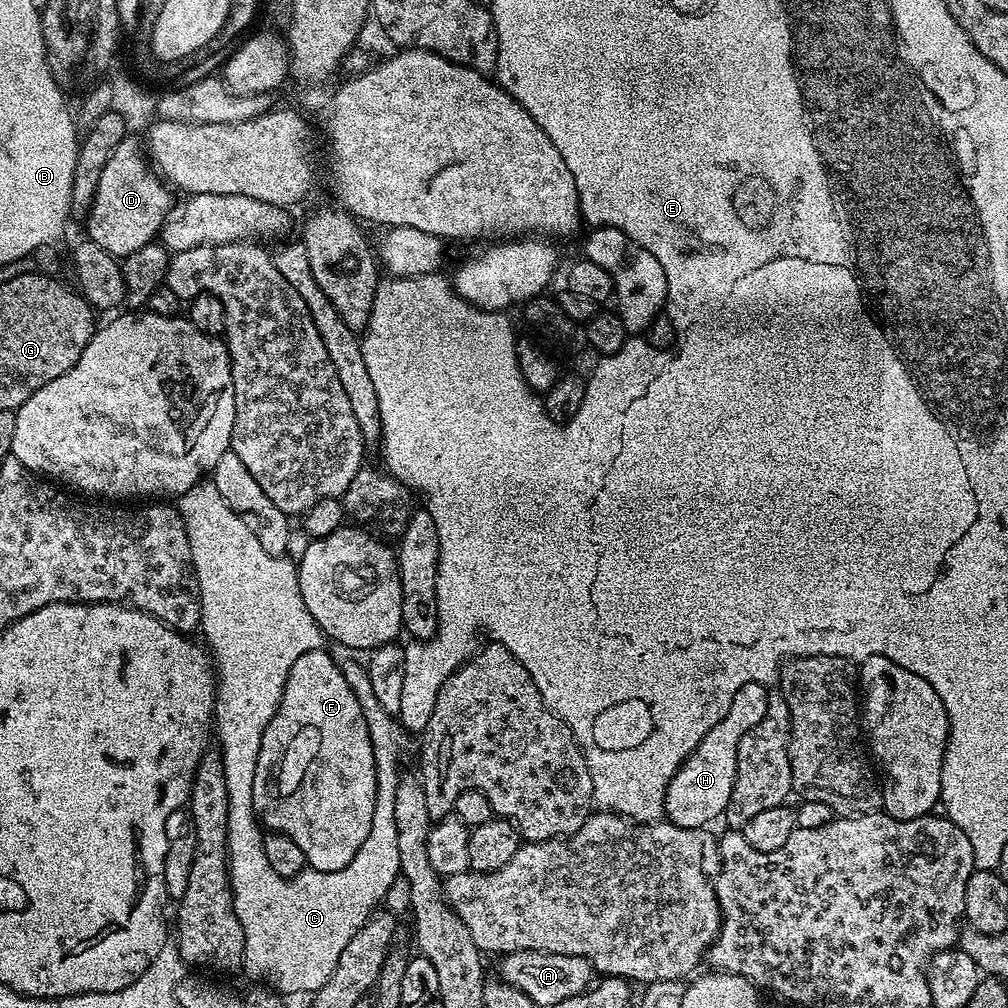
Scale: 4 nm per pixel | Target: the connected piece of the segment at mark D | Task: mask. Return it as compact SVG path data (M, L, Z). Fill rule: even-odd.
M128 134L118 142L102 170L97 192L86 215L87 239L117 258L134 254L134 250L142 250L142 246L153 243L174 207L173 189L153 171L142 151L141 141L139 144L136 140L135 135Z

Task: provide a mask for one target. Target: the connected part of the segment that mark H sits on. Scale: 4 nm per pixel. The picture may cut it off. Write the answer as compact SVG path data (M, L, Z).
M746 682L734 694L730 710L698 742L698 746L680 763L680 768L670 778L668 789L664 792L664 816L680 828L702 828L711 825L711 820L719 821L730 802L730 794L736 781L736 763L738 762L738 742L742 734L754 730L762 718L766 718L769 689L758 682Z

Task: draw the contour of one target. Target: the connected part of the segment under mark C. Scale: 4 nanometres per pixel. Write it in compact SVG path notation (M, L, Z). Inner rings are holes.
M201 482L190 486L190 490L186 490L178 498L178 511L184 519L184 529L188 535L190 550L192 551L192 565L196 567L196 581L200 587L200 628L202 633L204 632L205 638L208 639L209 645L207 644L207 647L214 657L214 668L218 673L218 691L214 701L214 728L215 731L217 728L220 734L218 755L226 774L226 790L228 791L228 854L230 857L228 861L228 878L232 882L237 918L240 920L240 925L244 930L244 962L242 968L243 971L248 971L252 976L261 976L264 979L261 981L267 982L281 994L289 994L288 992L311 994L317 992L322 987L326 982L326 978L330 978L334 966L338 966L338 958L342 958L342 950L346 950L346 942L350 942L350 938L354 938L354 934L364 925L368 915L376 911L378 905L383 901L384 895L390 890L390 882L394 882L394 878L401 875L400 855L398 854L398 830L391 818L384 818L384 820L383 818L377 818L373 820L370 826L370 834L366 838L366 842L362 842L358 854L354 854L352 861L337 872L305 870L299 872L296 876L287 878L274 874L274 870L270 868L270 862L266 862L262 828L258 823L256 812L252 809L252 787L254 786L254 770L258 762L258 750L262 746L262 734L266 734L266 726L270 726L270 718L274 718L274 714L282 702L282 694L286 686L286 678L290 674L290 666L294 666L294 662L298 662L298 658L302 658L302 654L306 654L310 650L324 648L326 637L322 629L314 622L310 610L306 608L306 602L302 600L297 565L284 556L266 554L266 550L262 550L262 542L258 542L253 525L241 513L233 510L224 501L222 494L218 494L218 486L214 486L210 482Z

